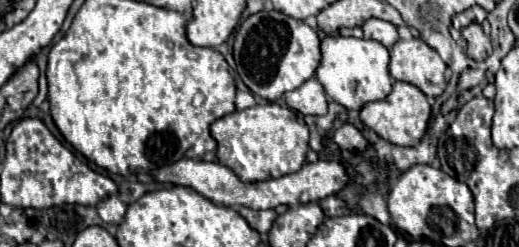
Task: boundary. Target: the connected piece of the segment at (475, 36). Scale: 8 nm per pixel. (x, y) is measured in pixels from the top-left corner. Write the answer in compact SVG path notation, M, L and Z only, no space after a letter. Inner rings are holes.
M470 24L470 26L466 26L466 28L462 30L462 36L464 36L464 40L468 42L466 54L468 54L472 60L476 60L476 62L484 60L484 58L488 56L488 52L492 50L490 38L482 32L480 24Z

